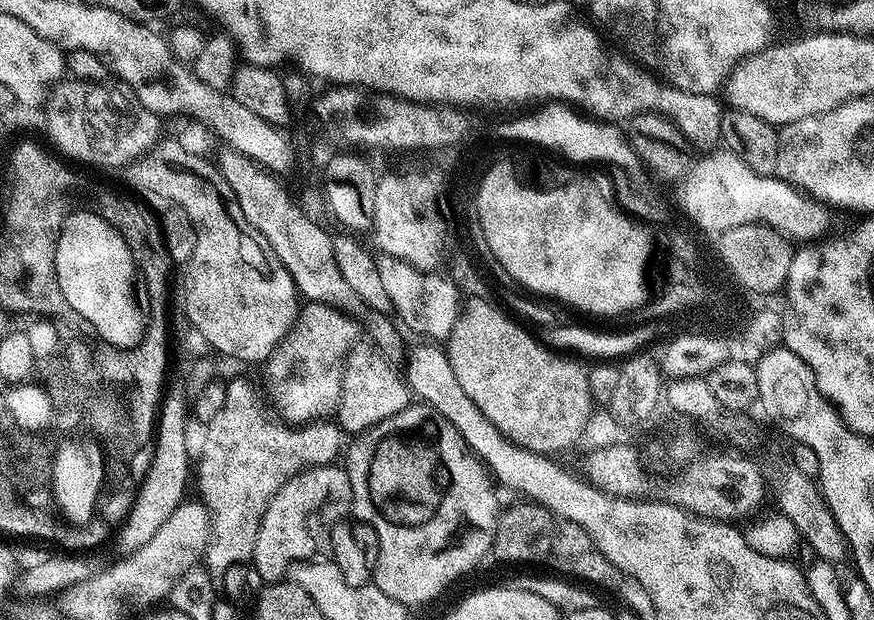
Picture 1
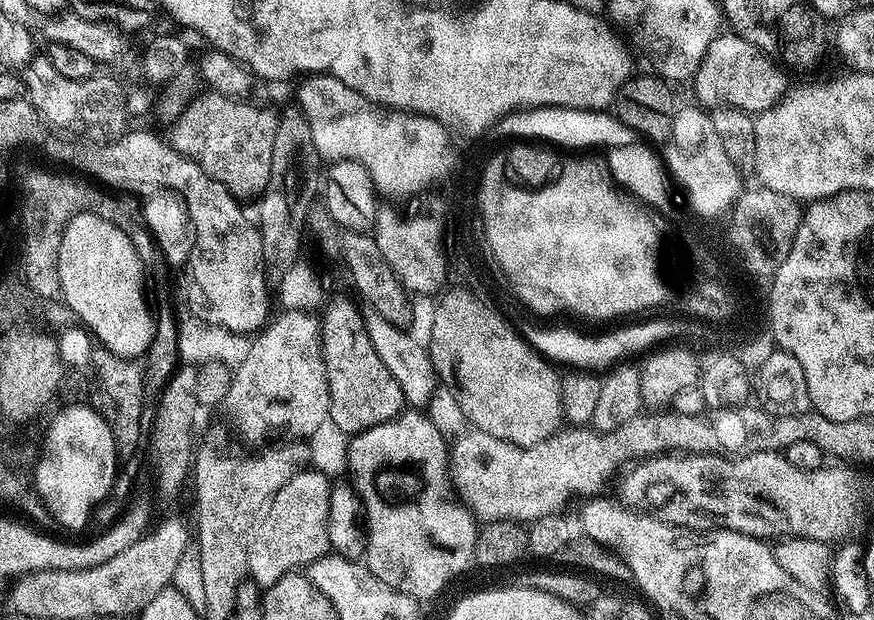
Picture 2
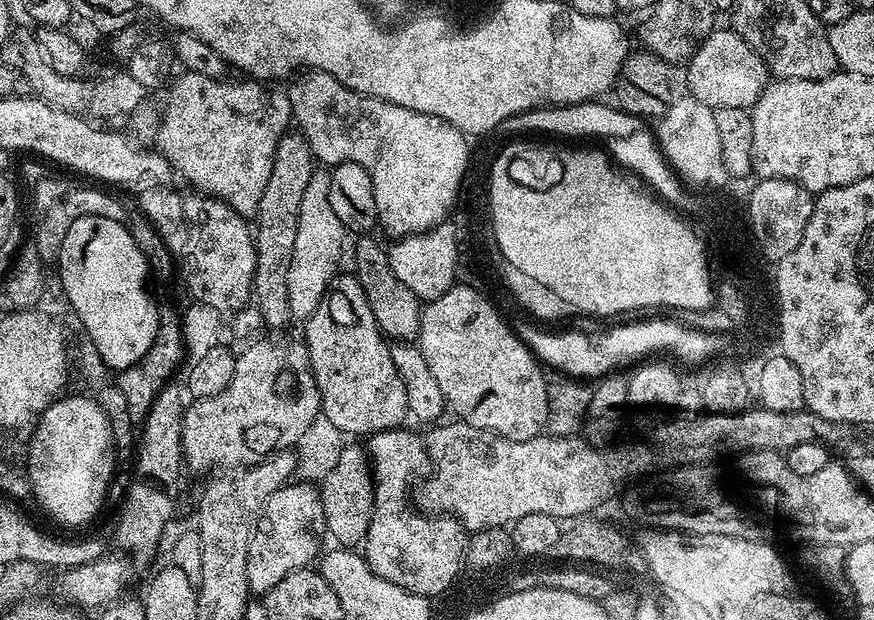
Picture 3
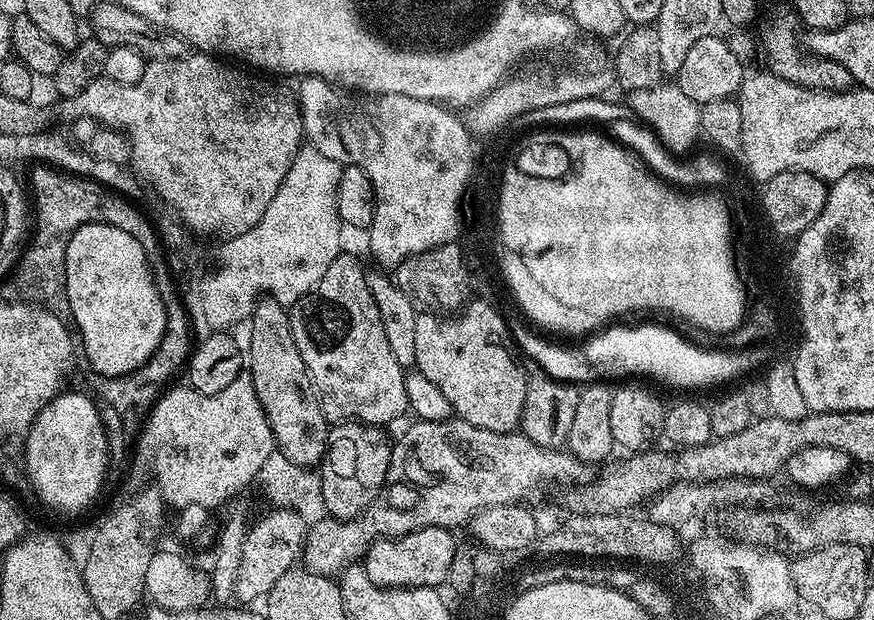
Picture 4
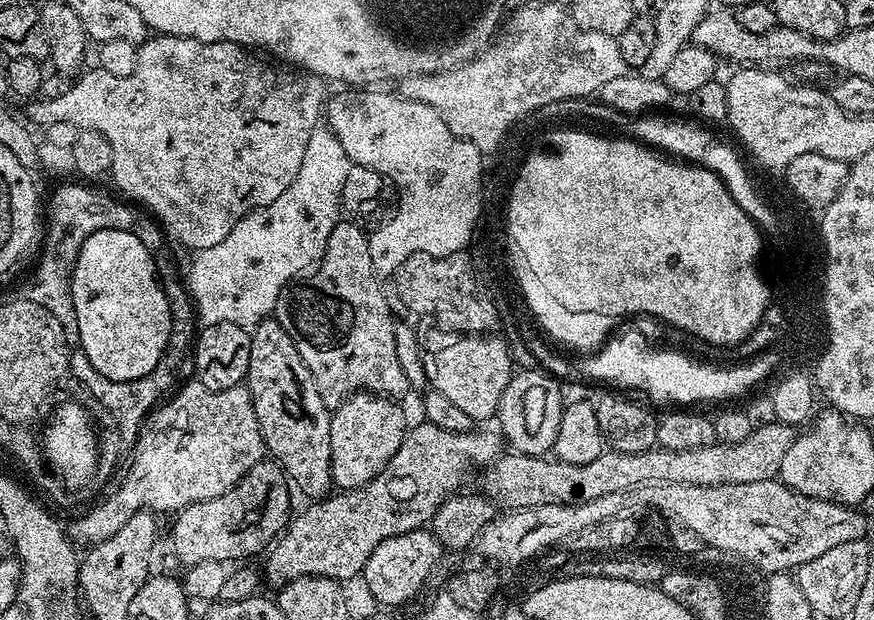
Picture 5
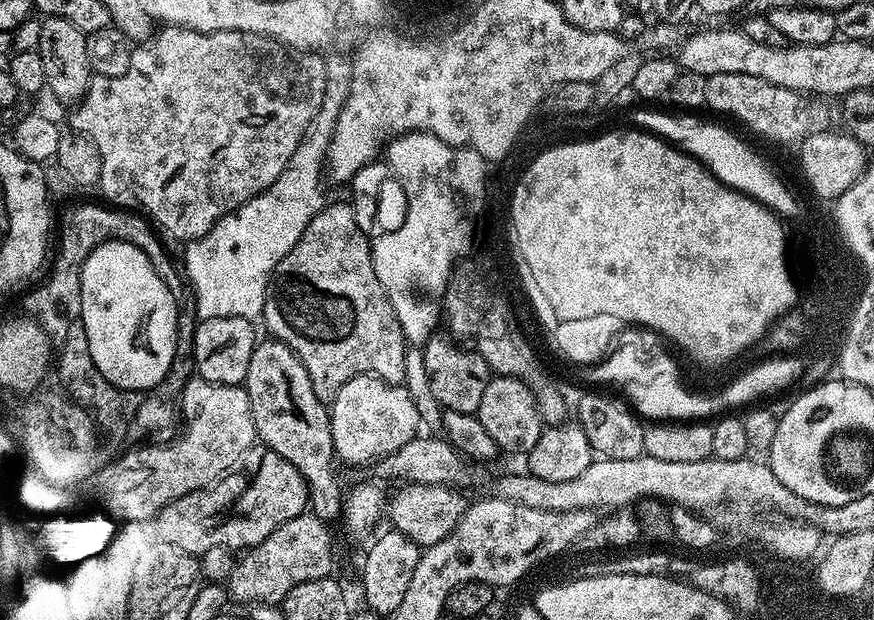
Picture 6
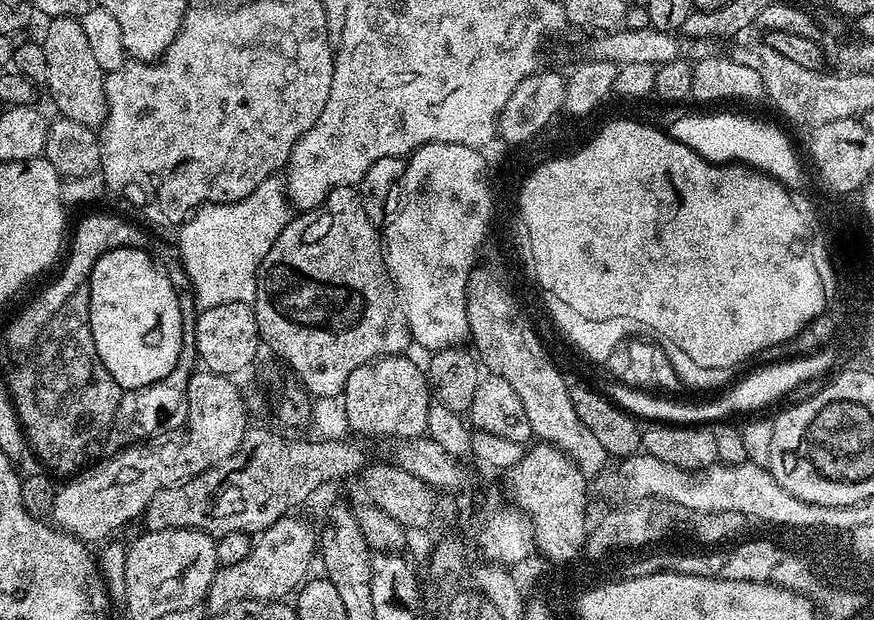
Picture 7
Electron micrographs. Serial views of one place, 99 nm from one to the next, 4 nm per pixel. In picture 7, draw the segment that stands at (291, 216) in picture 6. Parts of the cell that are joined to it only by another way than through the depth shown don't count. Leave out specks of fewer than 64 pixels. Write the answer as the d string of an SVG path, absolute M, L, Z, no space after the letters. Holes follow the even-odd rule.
M279 175L266 178L254 194L233 204L206 204L179 229L178 247L183 271L190 274L201 309L230 302L252 304L256 298L256 282L264 267L270 246L282 234L290 219L290 201L286 184Z

